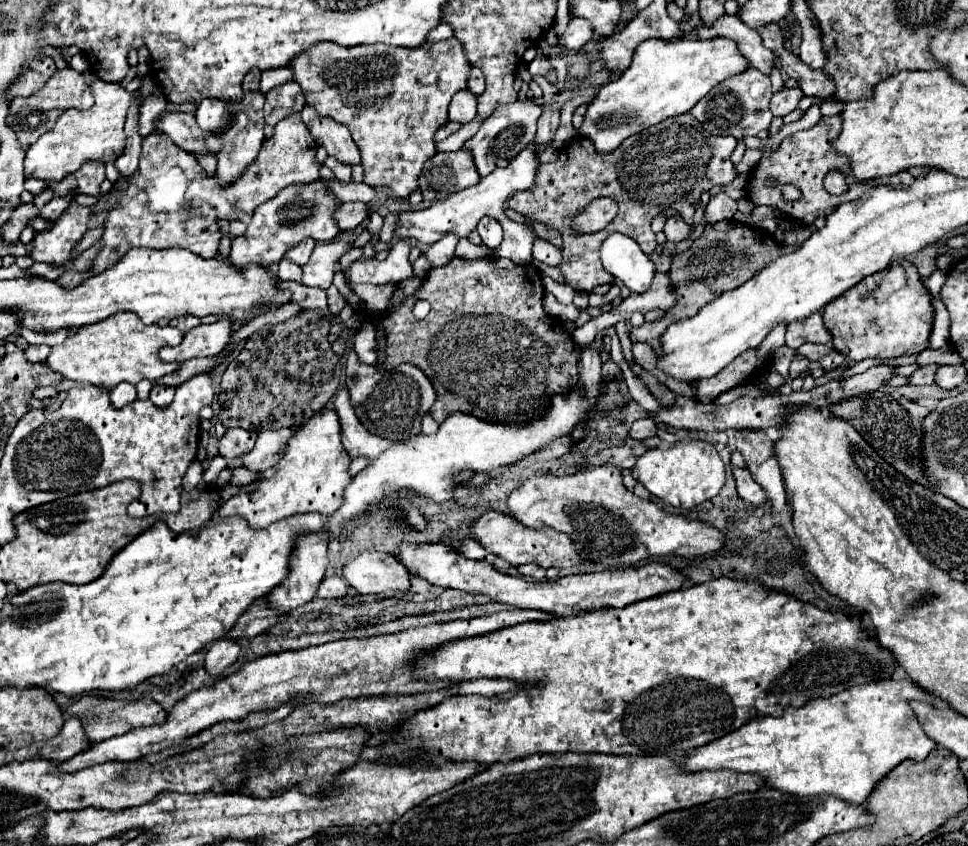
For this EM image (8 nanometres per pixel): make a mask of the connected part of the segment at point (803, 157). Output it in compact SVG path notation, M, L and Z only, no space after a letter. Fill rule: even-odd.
M841 115L823 117L813 129L799 131L799 133L793 133L793 135L785 137L775 153L763 153L759 165L753 169L753 177L749 179L749 187L747 187L749 199L755 205L775 207L781 213L811 225L817 217L831 215L831 211L835 211L835 207L839 207L839 203L853 201L859 195L863 195L869 187L873 187L873 183L881 185L883 183L881 179L863 181L863 183L859 183L857 179L849 179L849 191L845 195L831 195L831 193L825 191L823 179L825 179L827 171L831 171L831 169L845 171L845 167L847 167L847 159L843 159L843 155L835 155L835 149L831 149L831 141L835 141L835 135L839 135L841 127L843 127ZM769 179L773 181L773 185L767 185ZM789 183L795 185L801 191L801 199L797 201L797 207L787 207L787 201L783 197L781 185L789 185Z

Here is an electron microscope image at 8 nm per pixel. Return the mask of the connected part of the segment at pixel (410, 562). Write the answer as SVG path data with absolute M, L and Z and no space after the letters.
M443 543L437 545L401 545L401 555L399 561L417 577L427 579L433 585L445 587L445 589L459 589L467 593L483 593L491 601L497 603L507 603L517 609L541 609L549 611L557 617L571 617L579 615L591 609L599 607L615 607L621 609L625 605L657 597L661 593L677 591L679 587L685 585L687 577L667 565L667 563L647 563L641 567L627 567L627 569L617 569L617 571L601 571L601 573L585 573L585 575L569 575L561 577L559 581L547 581L547 583L531 583L521 577L511 577L495 571L489 563L481 561L471 561L457 553L451 547L445 547Z

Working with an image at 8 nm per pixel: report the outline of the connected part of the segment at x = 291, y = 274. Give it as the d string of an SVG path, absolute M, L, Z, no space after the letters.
M283 257L277 267L277 277L283 281L301 281L301 267L297 263L291 263L287 257Z

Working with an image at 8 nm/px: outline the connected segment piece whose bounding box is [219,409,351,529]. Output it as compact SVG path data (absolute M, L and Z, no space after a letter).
M321 411L305 421L301 429L291 437L281 461L267 469L261 479L245 485L239 495L225 501L219 509L221 519L239 515L249 527L263 529L275 521L291 517L295 513L321 513L331 515L343 505L343 491L351 483L349 467L351 457L341 443L341 427L335 411Z

